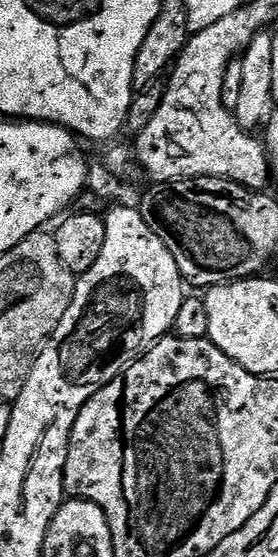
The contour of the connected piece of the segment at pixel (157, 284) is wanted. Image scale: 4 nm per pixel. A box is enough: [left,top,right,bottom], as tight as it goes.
[73,215,187,351]

